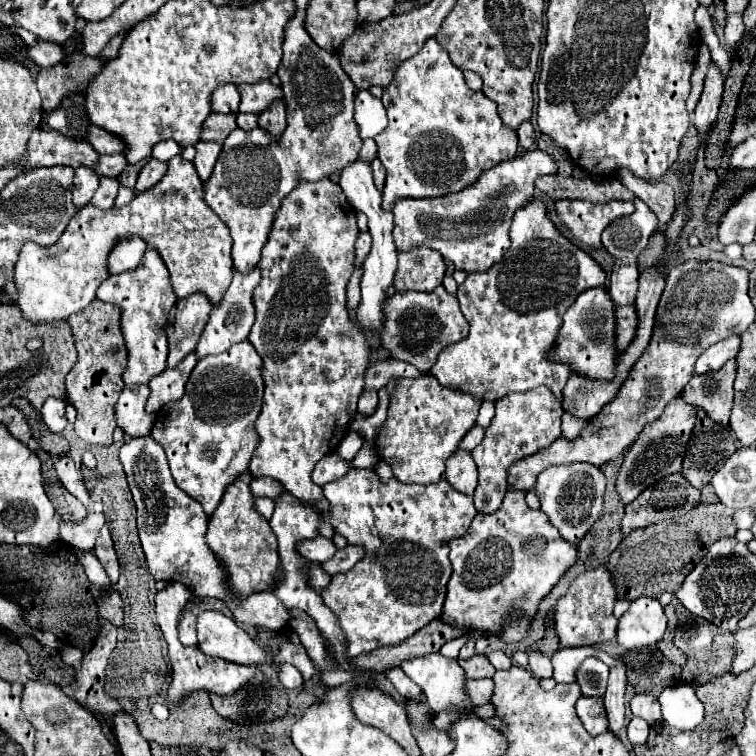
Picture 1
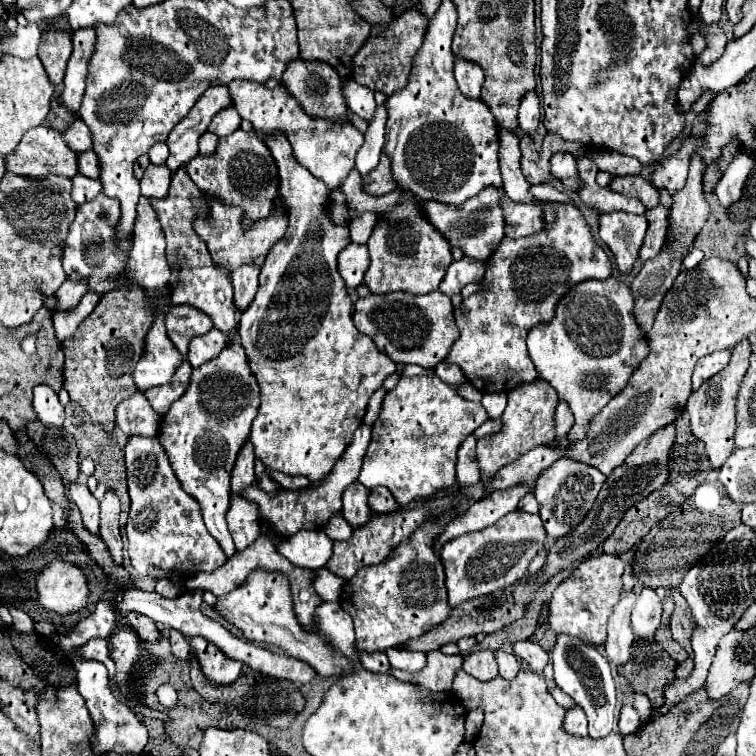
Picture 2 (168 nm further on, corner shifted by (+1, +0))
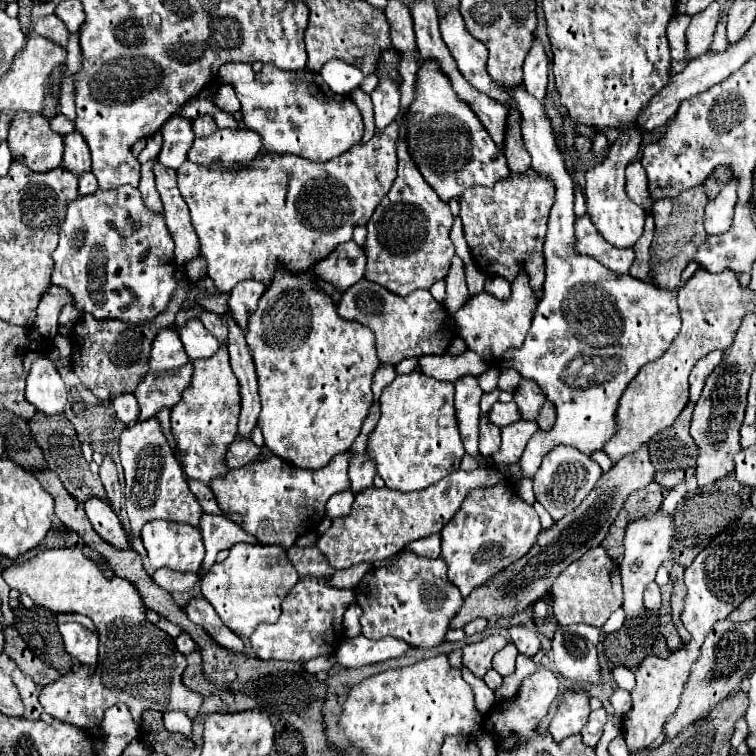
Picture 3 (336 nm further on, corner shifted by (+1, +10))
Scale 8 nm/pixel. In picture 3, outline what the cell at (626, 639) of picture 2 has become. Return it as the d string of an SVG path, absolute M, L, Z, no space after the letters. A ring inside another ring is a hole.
M655 513L647 519L637 519L627 525L627 535L625 535L625 559L619 563L621 577L623 577L623 611L625 619L639 615L643 609L643 591L647 583L655 579L655 573L661 563L671 559L671 543L673 543L673 523L669 515Z

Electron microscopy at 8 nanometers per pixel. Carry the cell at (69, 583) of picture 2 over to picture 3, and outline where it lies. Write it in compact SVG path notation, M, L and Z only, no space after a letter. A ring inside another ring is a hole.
M75 549L41 551L31 561L7 567L3 579L11 589L29 595L35 605L49 605L53 613L87 615L101 635L99 667L95 673L89 673L89 669L81 665L79 671L61 675L41 689L39 701L51 717L95 733L103 713L117 701L129 705L137 723L147 709L185 711L191 719L199 713L201 695L181 685L181 673L187 665L185 655L177 651L167 633L145 619L147 609L129 581L121 577L105 579L99 567Z

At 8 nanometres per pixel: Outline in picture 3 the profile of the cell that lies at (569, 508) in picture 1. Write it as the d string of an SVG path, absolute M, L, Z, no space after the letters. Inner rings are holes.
M559 445L557 449L551 449L533 479L533 491L537 495L537 501L549 511L553 521L559 521L567 513L575 511L581 501L589 495L589 491L595 487L599 477L603 475L603 469L585 453L579 453L579 449Z

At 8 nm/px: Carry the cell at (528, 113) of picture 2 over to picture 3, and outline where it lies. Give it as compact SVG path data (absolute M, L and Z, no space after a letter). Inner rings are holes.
M539 41L533 43L523 63L523 89L535 99L543 101L547 91L547 55Z

